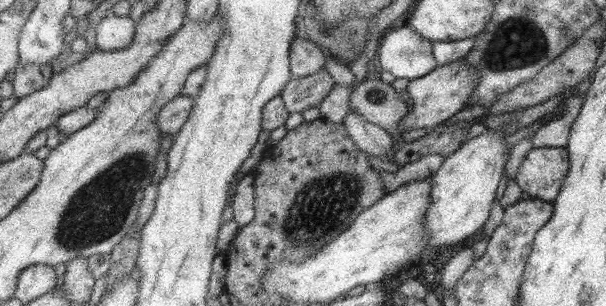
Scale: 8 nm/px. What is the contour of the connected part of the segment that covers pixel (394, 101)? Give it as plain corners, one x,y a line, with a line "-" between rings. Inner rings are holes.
369,77
357,83
350,91
347,107
390,135
398,133
396,126
409,111
409,106
390,84

